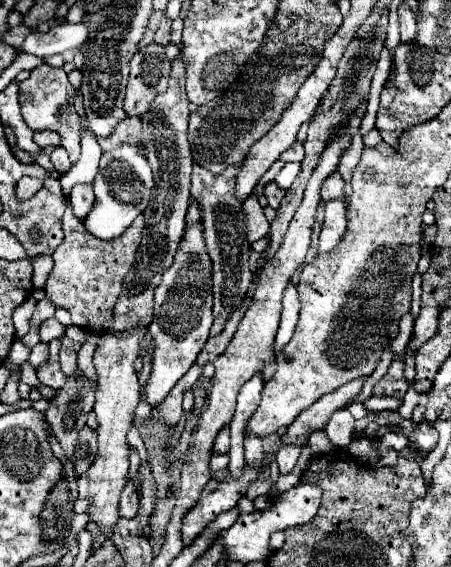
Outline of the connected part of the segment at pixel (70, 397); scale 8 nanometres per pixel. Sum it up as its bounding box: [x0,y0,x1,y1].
[46,370,98,462]

